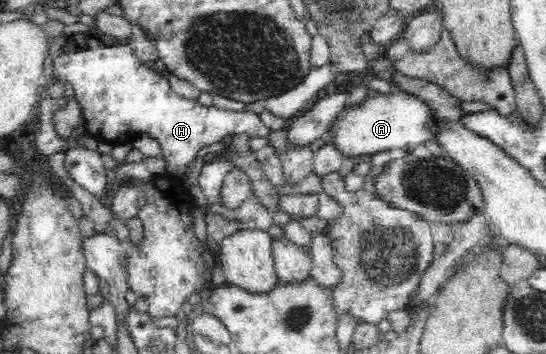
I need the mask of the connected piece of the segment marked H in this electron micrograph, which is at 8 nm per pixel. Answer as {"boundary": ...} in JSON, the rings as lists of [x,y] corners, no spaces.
{"boundary":[[[87,35],[84,39],[72,38],[65,41],[65,45],[64,52],[53,59],[54,76],[67,87],[67,96],[71,95],[77,100],[86,133],[98,143],[108,143],[114,147],[132,143],[138,136],[146,134],[156,139],[162,147],[168,174],[182,176],[190,166],[190,162],[195,159],[198,150],[218,143],[226,136],[257,138],[266,137],[271,133],[260,115],[253,111],[222,110],[214,105],[204,106],[197,99],[185,99],[176,95],[170,89],[165,74],[140,63],[129,45],[106,46],[100,39],[91,35]]]}

